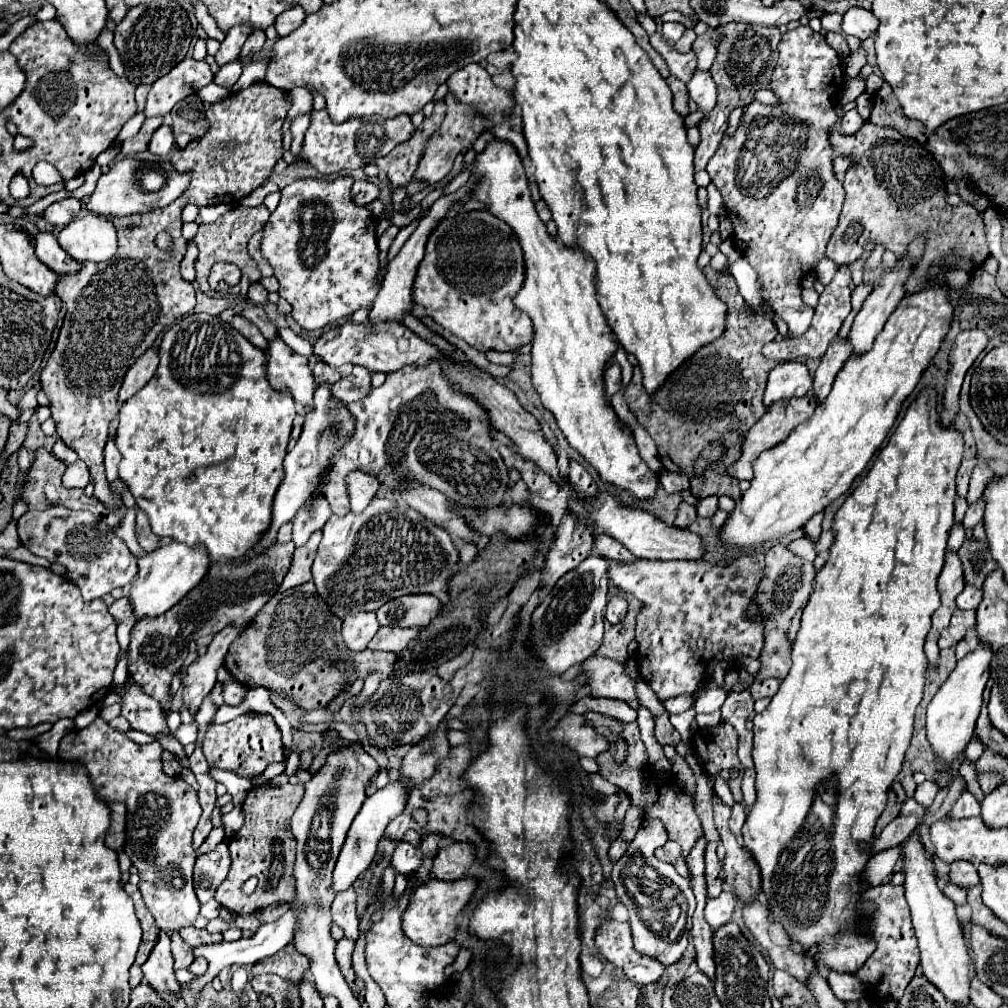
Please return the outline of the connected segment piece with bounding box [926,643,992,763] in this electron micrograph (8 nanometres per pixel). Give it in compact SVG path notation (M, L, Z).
M980 643L972 653L968 653L962 661L956 663L944 685L938 689L934 699L928 705L928 741L936 755L940 755L946 763L952 763L968 745L968 741L974 735L976 719L980 715L982 705L982 691L986 687L986 681L990 679L990 659L992 649L988 643Z

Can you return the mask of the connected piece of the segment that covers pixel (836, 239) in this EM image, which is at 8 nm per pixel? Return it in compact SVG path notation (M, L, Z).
M870 121L868 127L872 127L868 129L870 137L862 141L862 135L858 135L858 149L854 147L854 135L850 143L840 133L832 133L830 139L832 147L838 153L858 155L858 163L848 169L848 175L844 179L846 199L838 219L838 227L834 229L826 247L826 257L838 265L850 265L864 253L866 241L874 241L876 245L884 245L886 249L894 251L900 259L902 255L906 255L910 241L918 233L924 233L926 251L912 277L906 281L906 291L914 293L922 289L930 265L952 251L958 253L960 265L946 275L946 281L952 287L966 285L970 281L970 273L982 267L990 257L982 217L970 205L950 207L946 203L944 173L926 147L900 135L896 129L884 129L872 125Z

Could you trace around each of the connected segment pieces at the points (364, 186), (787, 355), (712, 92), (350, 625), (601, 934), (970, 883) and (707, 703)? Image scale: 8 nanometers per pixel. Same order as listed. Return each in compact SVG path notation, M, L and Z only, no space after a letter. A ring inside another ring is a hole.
M356 181L352 185L352 201L358 205L358 207L366 207L368 203L372 203L374 199L378 199L378 187L370 181Z
M840 267L840 271L834 275L834 279L830 281L830 285L826 285L826 289L820 293L820 299L818 299L818 305L814 309L814 319L808 327L808 331L802 335L802 337L796 337L796 339L782 339L782 341L770 341L762 347L762 353L770 359L776 359L776 361L794 361L798 357L822 357L826 353L826 347L830 345L832 337L838 335L844 319L848 317L848 313L852 311L852 305L850 305L850 289L848 289L848 283L850 283L850 271L848 267Z
M696 69L692 79L688 81L688 95L698 103L698 109L706 115L714 109L716 103L716 85L712 81L710 71Z
M360 611L354 615L346 615L344 625L342 625L344 643L352 651L364 651L368 647L368 643L372 641L372 637L376 635L378 627L380 627L380 623L376 619L376 613L372 613L372 611Z
M608 919L596 935L596 947L606 957L606 961L622 969L626 977L638 985L656 983L664 973L662 963L634 949L628 923Z
M966 861L952 863L950 881L956 883L956 885L960 885L960 887L974 887L974 885L980 883L978 873L976 873L976 867L972 863L966 863Z
M710 685L702 695L698 695L694 709L696 709L696 713L712 713L712 711L720 709L724 701L726 701L726 693L720 687Z

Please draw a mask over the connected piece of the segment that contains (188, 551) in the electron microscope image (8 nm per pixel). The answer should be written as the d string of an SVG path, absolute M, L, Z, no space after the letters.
M170 543L166 547L158 547L156 551L146 553L138 559L138 579L132 583L130 589L130 605L134 611L136 621L144 617L158 617L166 613L172 605L182 599L196 583L200 583L202 575L208 571L208 555L204 547L188 547L186 543Z

